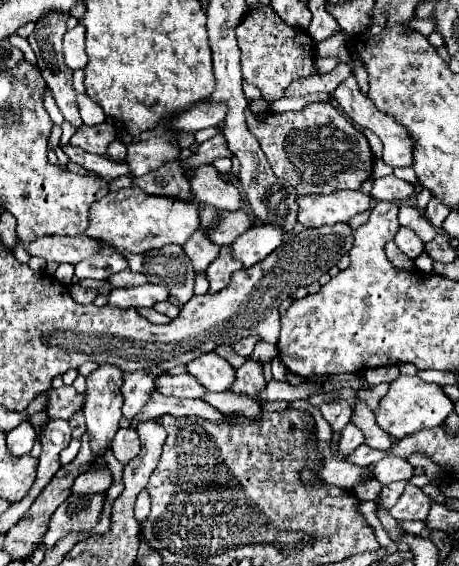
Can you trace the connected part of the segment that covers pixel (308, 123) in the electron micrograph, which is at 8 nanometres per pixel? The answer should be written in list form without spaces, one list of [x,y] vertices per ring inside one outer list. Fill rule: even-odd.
[[[329,102],[311,104],[299,112],[275,114],[267,120],[259,120],[248,107],[245,115],[249,130],[259,140],[273,172],[287,180],[295,188],[297,196],[359,190],[371,176],[373,154],[367,138]]]

